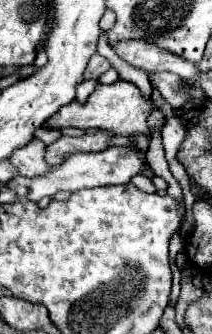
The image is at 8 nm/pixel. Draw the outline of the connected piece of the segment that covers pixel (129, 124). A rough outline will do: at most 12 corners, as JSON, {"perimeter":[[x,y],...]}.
{"perimeter":[[97,83],[85,104],[73,100],[51,128],[101,128],[151,136],[161,112],[135,84]]}

